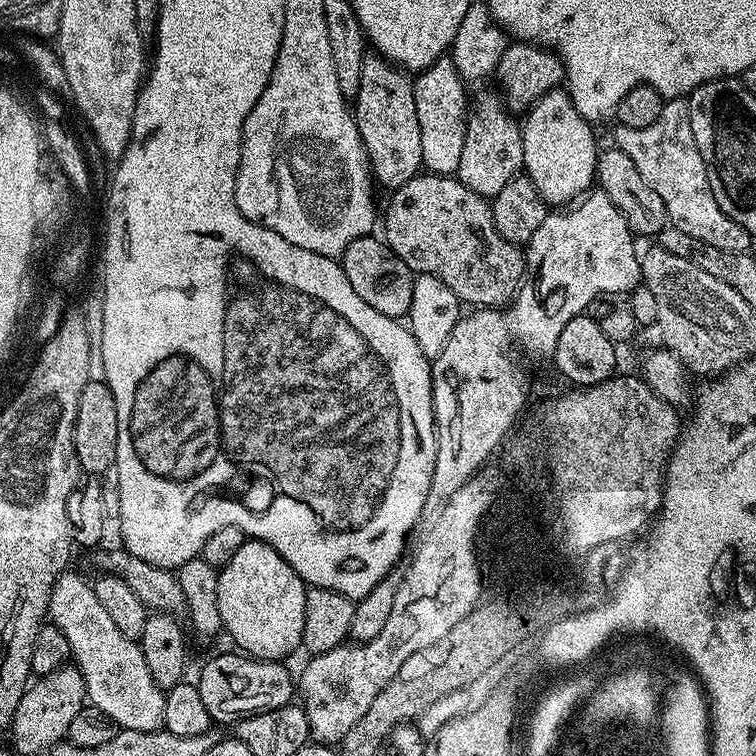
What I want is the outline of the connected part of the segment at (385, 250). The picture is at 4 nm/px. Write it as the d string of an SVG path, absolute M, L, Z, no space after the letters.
M369 234L350 242L342 257L342 267L346 278L350 278L350 286L354 286L354 294L366 302L366 306L374 306L378 314L386 314L393 318L407 317L410 302L414 298L414 273L411 268L394 254L383 239Z

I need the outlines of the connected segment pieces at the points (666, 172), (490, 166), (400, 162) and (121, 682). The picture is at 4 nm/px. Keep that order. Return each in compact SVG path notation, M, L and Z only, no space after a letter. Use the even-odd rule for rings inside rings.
M665 99L662 114L658 114L658 119L650 122L650 126L619 126L615 131L615 147L630 154L630 162L638 166L638 174L642 174L650 190L662 198L671 227L682 230L682 234L690 234L690 238L698 242L718 246L718 250L747 253L751 249L748 247L754 244L754 238L725 214L722 206L718 206L718 198L714 198L714 190L710 190L706 162L698 150L698 142L694 142L687 99Z
M475 93L468 114L466 143L462 146L462 162L458 162L456 179L462 181L474 194L491 198L506 186L514 177L521 175L524 166L522 138L524 133L521 125L511 120L510 109L504 103L501 93ZM509 116L509 117L508 117Z
M379 54L365 55L362 66L360 89L354 101L354 115L358 134L364 143L368 154L368 167L377 185L385 184L388 190L401 188L410 178L421 175L422 172L422 130L418 130L418 114L414 110L414 94L412 80L407 71L388 63Z
M66 570L54 582L48 616L51 623L62 630L71 659L80 669L87 703L106 713L116 723L117 729L161 731L164 728L165 689L154 682L139 643L126 638L126 634L114 626L110 614L106 614L106 609L99 604L91 583L72 571Z

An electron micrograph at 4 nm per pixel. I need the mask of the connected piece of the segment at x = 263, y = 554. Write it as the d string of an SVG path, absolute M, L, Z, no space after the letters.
M245 539L242 550L230 558L226 567L219 569L218 610L222 614L222 628L232 635L241 653L257 660L279 660L302 645L302 626L306 622L306 585L304 579L263 540Z

